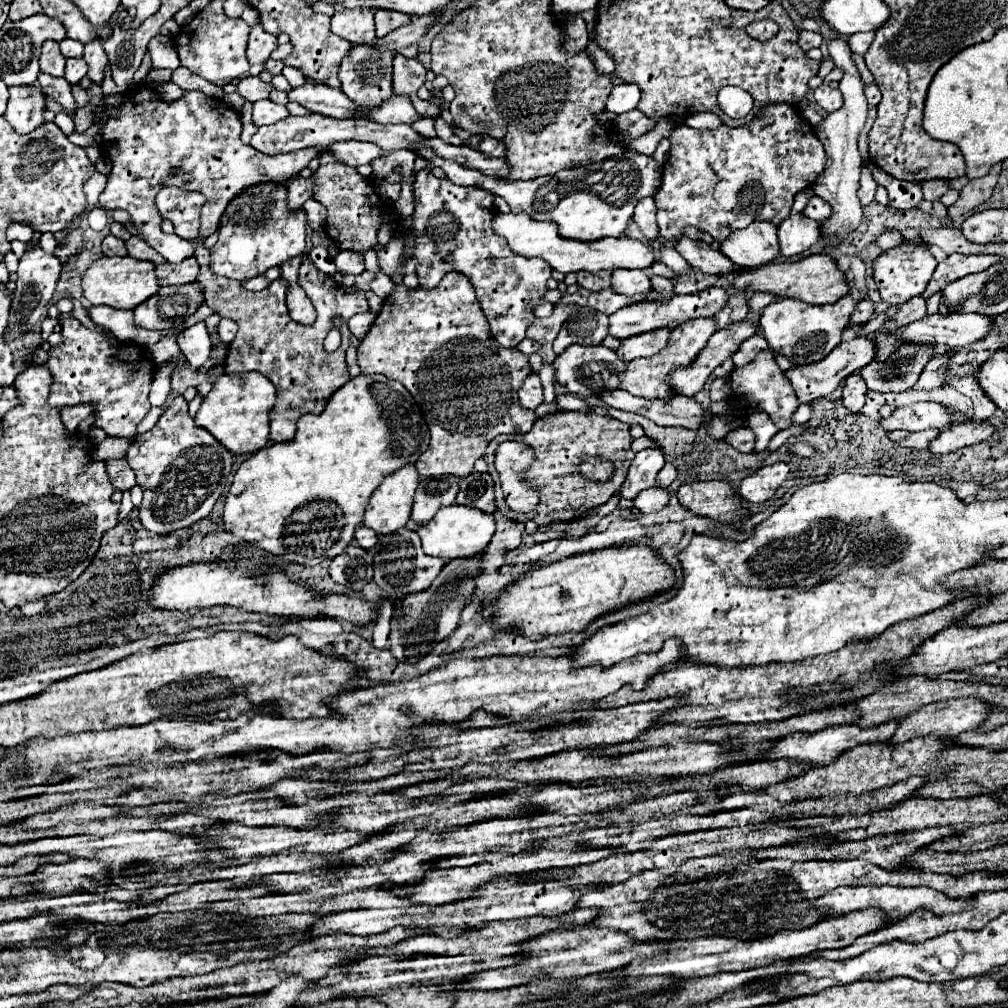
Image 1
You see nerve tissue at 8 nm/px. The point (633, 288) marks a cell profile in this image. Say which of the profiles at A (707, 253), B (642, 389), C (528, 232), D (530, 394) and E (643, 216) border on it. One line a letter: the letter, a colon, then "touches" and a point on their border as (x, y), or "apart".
A: apart
B: apart
C: touches (627, 268)
D: apart
E: apart

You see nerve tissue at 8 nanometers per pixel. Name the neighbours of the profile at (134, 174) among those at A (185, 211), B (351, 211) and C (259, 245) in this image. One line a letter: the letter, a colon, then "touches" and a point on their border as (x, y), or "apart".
A: touches (200, 209)
B: touches (338, 159)
C: touches (243, 191)

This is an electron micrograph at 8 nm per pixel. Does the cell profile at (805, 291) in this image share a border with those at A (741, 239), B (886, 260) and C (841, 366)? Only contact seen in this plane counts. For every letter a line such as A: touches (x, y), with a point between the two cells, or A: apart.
A: touches (757, 266)
B: apart
C: apart

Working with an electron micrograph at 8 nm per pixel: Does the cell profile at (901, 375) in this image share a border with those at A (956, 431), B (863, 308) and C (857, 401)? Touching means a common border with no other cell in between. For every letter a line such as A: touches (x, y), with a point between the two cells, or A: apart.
A: apart
B: apart
C: touches (863, 380)

